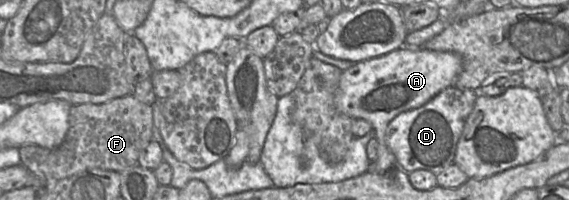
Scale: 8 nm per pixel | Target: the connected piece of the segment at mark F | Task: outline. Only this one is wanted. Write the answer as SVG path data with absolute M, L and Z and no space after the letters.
M133 94L101 104L72 105L68 132L61 145L53 149L37 145L22 146L19 148L21 164L31 174L44 174L49 183L86 169L122 172L138 164L141 150L153 140L152 126L152 106L140 102Z

